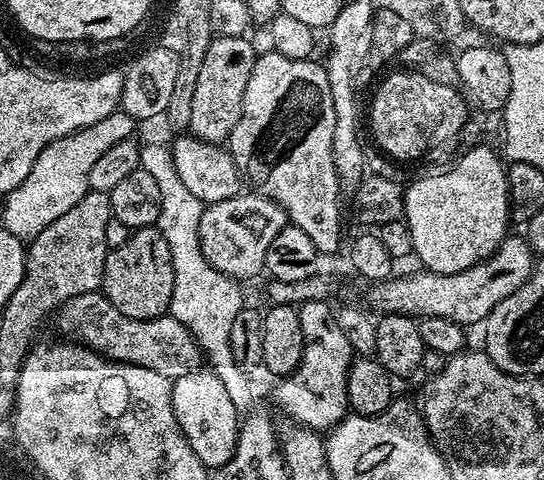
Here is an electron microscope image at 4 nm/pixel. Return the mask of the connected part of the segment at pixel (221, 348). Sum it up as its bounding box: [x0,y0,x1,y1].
[141,143,256,413]

